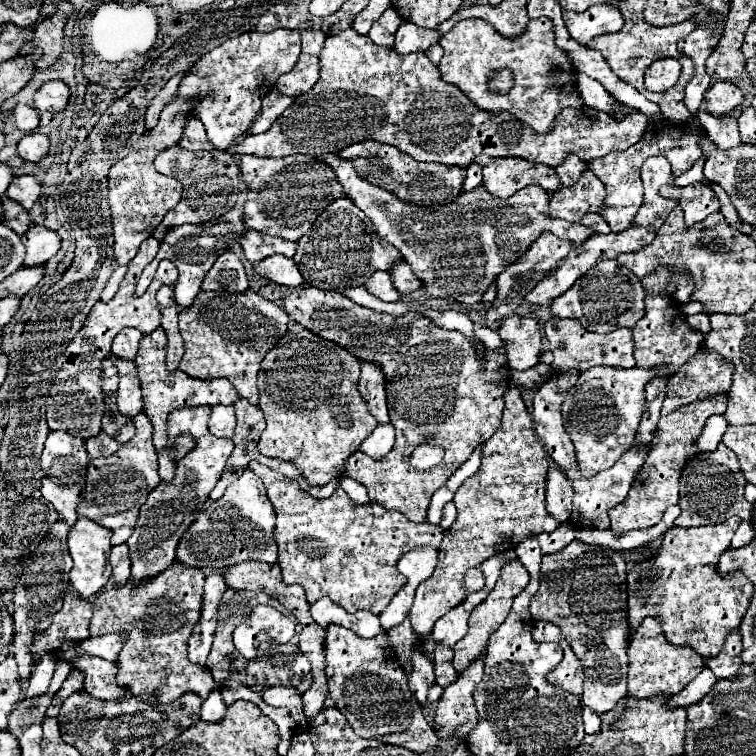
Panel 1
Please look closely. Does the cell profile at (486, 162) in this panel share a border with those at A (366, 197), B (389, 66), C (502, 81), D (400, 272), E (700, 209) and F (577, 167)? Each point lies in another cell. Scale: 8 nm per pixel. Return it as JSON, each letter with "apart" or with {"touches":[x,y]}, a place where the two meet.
{"A":{"touches":[514,193]},"B":{"touches":[513,156]},"C":"apart","D":"apart","E":"apart","F":{"touches":[558,176]}}

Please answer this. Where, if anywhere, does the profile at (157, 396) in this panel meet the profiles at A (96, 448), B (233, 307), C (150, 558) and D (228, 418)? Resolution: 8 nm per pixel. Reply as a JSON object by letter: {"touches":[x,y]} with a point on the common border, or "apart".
{"A":"apart","B":{"touches":[212,378]},"C":{"touches":[166,420]},"D":{"touches":[223,405]}}

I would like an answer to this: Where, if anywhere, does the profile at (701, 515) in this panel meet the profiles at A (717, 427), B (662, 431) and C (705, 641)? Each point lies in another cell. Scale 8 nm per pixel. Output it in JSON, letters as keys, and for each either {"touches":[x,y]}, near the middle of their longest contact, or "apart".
{"A":{"touches":[712,450]},"B":{"touches":[679,475]},"C":{"touches":[709,524]}}

